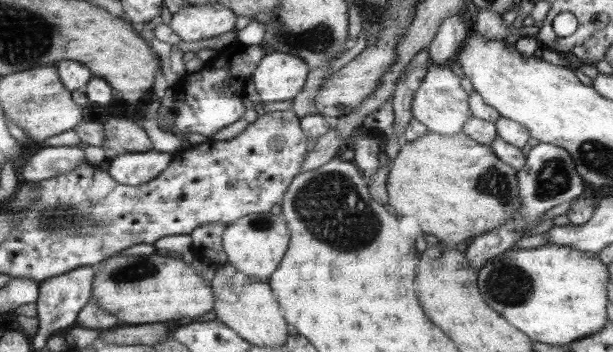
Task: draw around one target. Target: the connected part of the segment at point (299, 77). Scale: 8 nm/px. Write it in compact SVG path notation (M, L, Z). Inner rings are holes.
M270 51L258 63L249 84L259 92L263 102L291 101L304 90L309 69L302 57Z

